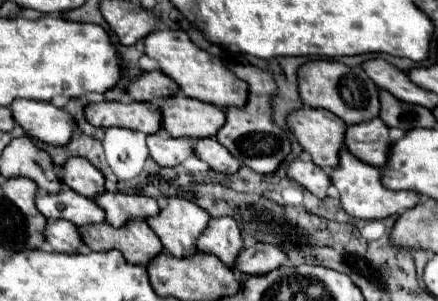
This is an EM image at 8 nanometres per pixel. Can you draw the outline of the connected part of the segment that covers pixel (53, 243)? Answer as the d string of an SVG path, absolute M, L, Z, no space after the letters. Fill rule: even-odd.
M47 220L43 236L55 252L87 252L87 246L83 244L83 240L79 240L77 226L67 220Z

